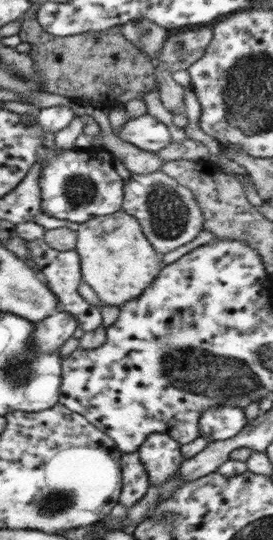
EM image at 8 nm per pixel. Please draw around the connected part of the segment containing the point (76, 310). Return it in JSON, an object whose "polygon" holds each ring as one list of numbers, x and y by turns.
{"polygon":[[39,238,28,241,29,253,33,258,33,265,39,269,43,282,51,289,51,293,55,293,57,297,57,311,67,312,75,321,78,327,84,332,98,330,103,325,103,319,100,309,97,306,87,303,77,290,82,281,82,273,80,269,80,258,76,250,59,251,48,246,48,243]]}

